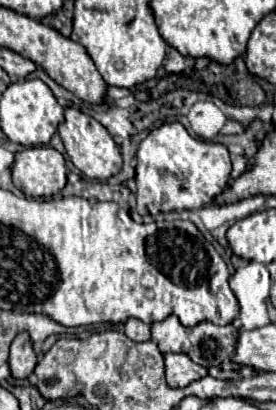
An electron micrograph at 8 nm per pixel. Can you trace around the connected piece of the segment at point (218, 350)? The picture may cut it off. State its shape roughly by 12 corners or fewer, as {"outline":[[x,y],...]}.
{"outline":[[176,315],[152,323],[162,353],[186,353],[204,367],[232,359],[232,325],[184,327]]}

